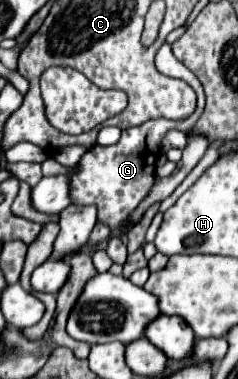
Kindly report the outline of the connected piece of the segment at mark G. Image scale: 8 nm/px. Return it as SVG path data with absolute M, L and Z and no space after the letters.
M164 43L158 53L156 53L156 69L164 75L176 77L186 81L198 95L198 107L194 111L194 115L190 115L184 121L146 121L140 127L130 127L126 131L122 131L122 137L116 145L108 145L108 147L92 147L90 151L86 151L86 155L80 157L80 161L74 165L74 171L66 173L68 177L68 185L70 185L70 201L72 205L94 205L98 209L98 223L104 223L110 227L110 231L116 229L130 229L130 215L138 209L138 205L146 199L146 195L150 193L150 189L156 183L156 159L162 151L162 139L166 137L168 131L178 129L182 133L190 133L190 129L196 125L198 117L204 111L204 89L202 83L196 79L196 75L192 75L188 71L188 67L184 67L172 53L170 43Z

